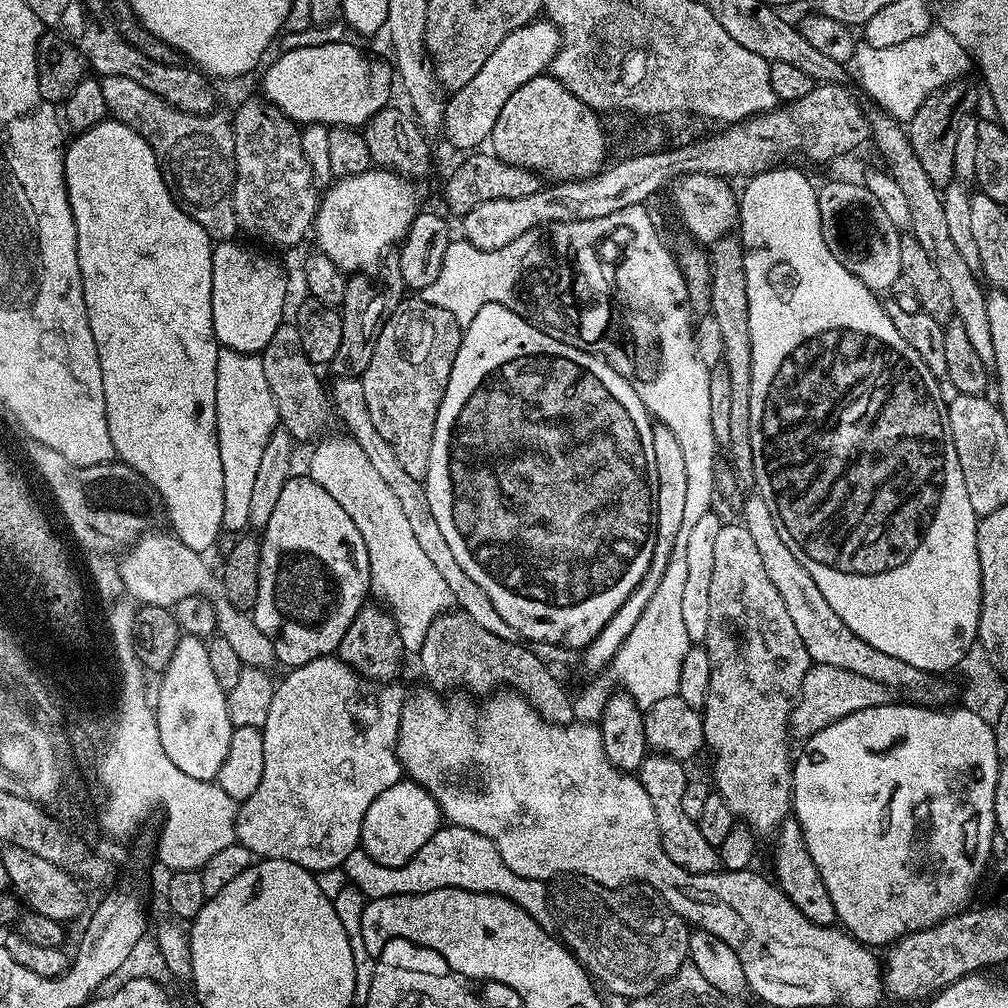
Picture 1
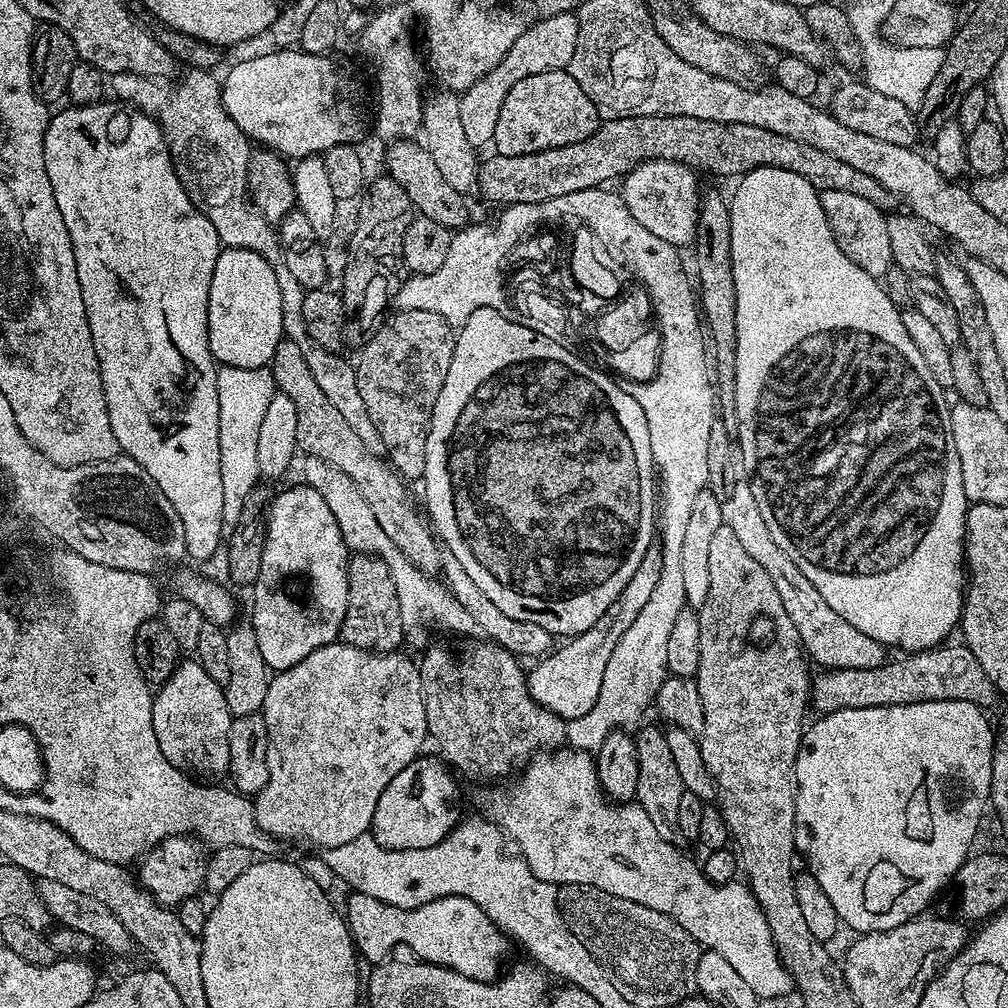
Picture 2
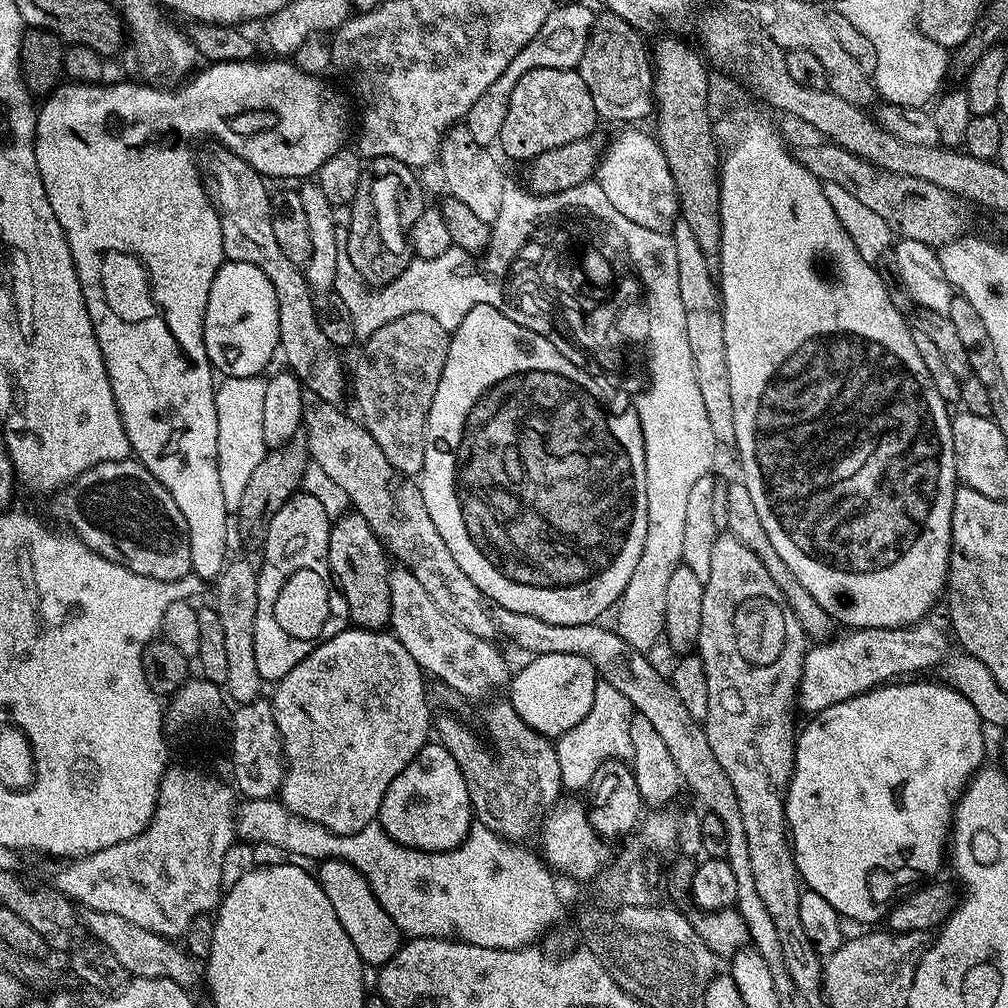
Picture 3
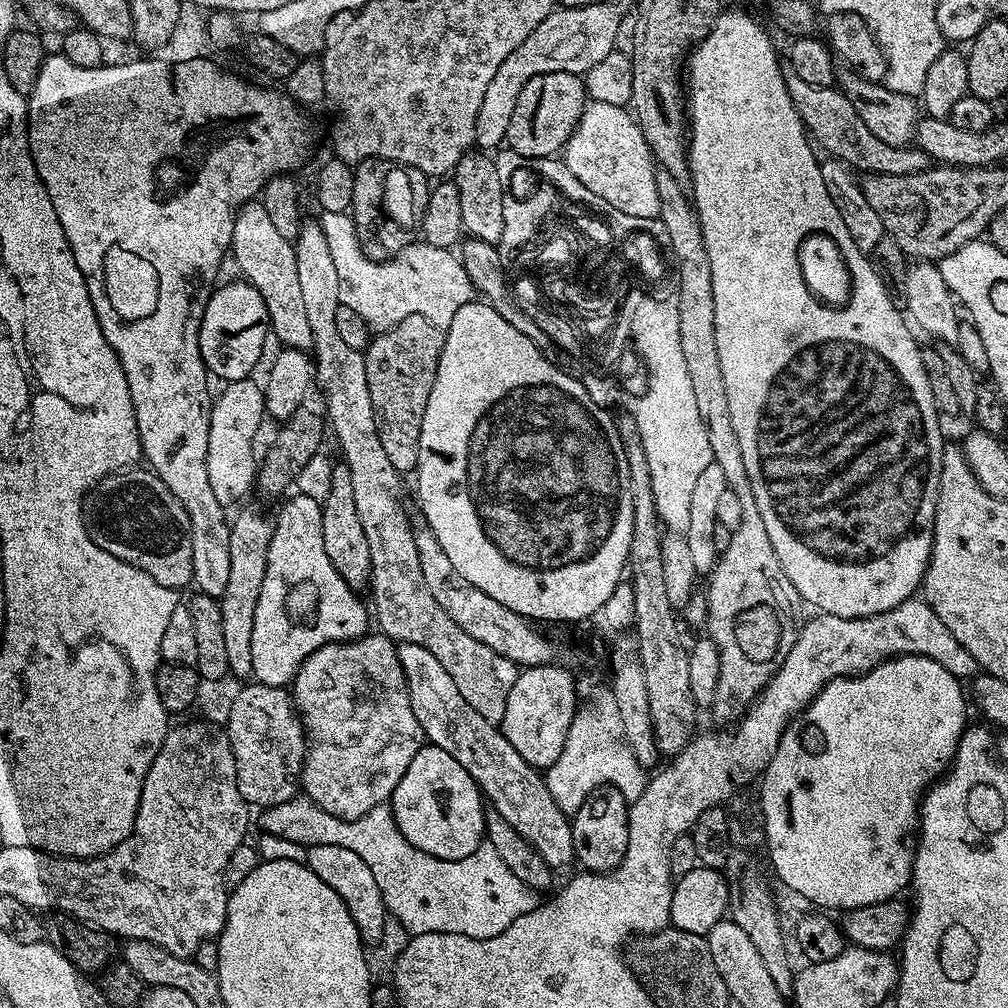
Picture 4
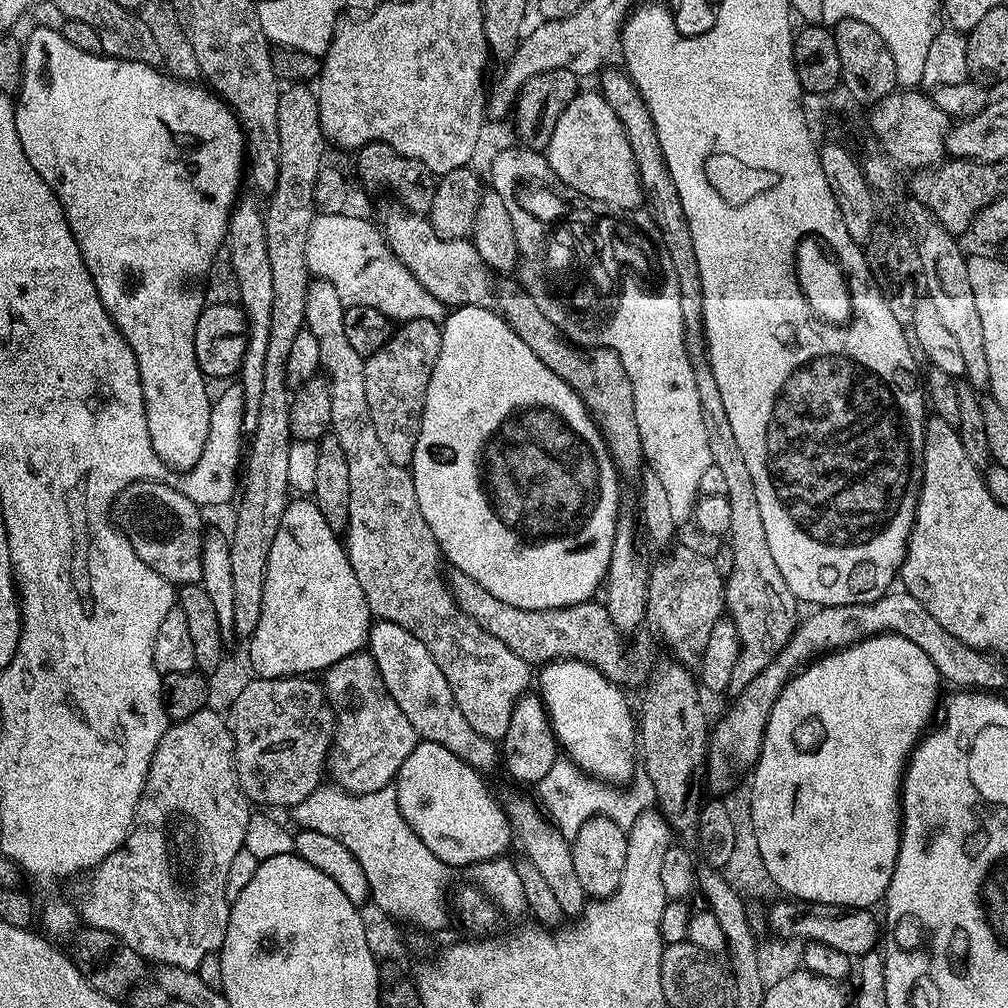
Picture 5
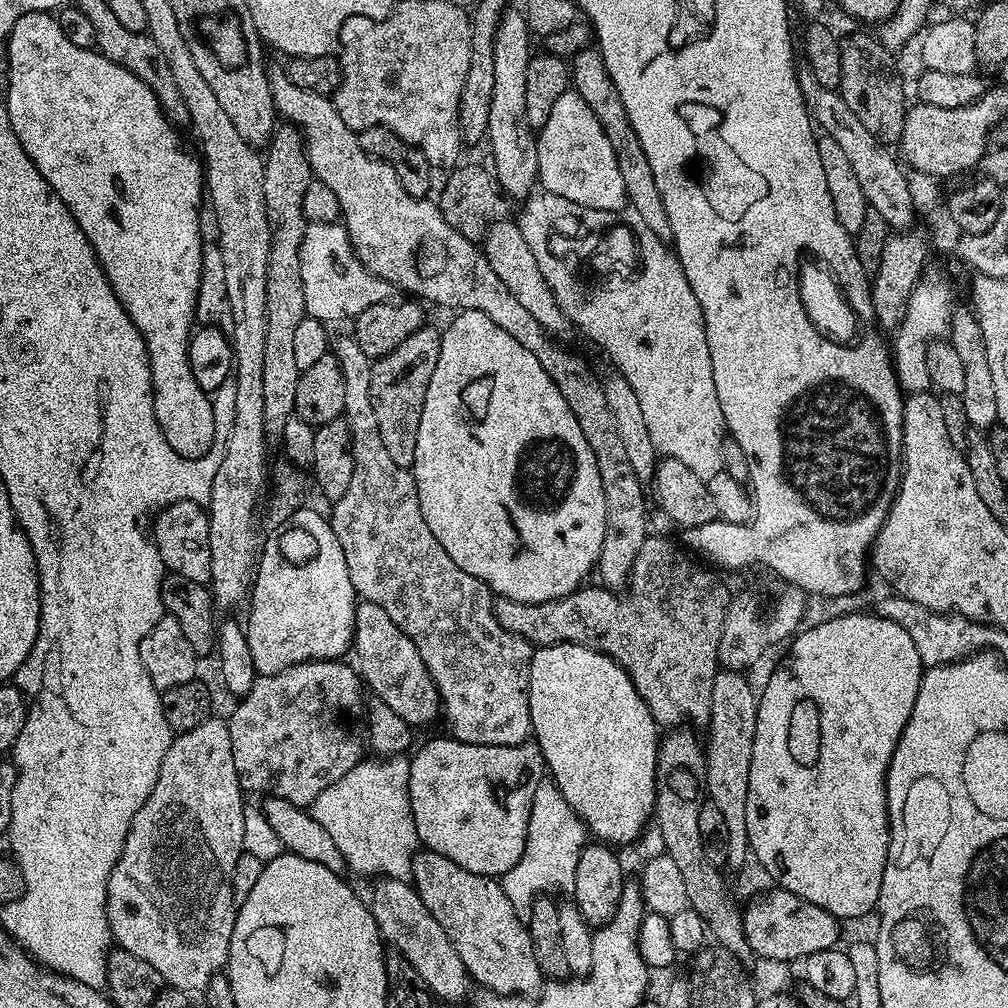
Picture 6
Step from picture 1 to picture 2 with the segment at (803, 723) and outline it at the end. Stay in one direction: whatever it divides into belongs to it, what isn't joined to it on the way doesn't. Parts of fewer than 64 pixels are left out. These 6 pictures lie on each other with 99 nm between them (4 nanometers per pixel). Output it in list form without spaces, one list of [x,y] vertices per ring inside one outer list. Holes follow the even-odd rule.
[[[956,642],[945,643],[938,648],[928,648],[925,652],[914,652],[911,654],[901,655],[901,660],[889,659],[882,666],[877,668],[867,668],[866,670],[850,670],[849,668],[833,668],[831,670],[821,671],[820,677],[813,679],[810,684],[810,704],[813,709],[817,708],[817,713],[837,712],[838,710],[862,710],[866,706],[898,706],[899,704],[913,704],[914,702],[930,702],[931,700],[957,700],[958,702],[970,702],[971,704],[979,704],[981,706],[989,706],[995,700],[998,700],[998,693],[994,682],[990,682],[990,678],[986,674],[986,670],[982,670],[982,665],[978,663],[978,658],[974,658],[974,654],[970,654],[970,650],[965,648],[963,643]]]

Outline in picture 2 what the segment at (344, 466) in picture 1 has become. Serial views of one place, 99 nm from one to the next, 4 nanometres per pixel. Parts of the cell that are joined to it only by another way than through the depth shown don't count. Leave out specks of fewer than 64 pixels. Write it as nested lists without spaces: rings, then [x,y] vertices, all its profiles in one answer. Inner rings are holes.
[[[317,456],[307,457],[306,463],[308,472],[312,475],[311,486],[314,490],[318,490],[318,494],[322,494],[326,506],[330,506],[330,510],[333,511],[334,518],[344,535],[344,543],[355,553],[378,556],[386,562],[394,578],[394,590],[398,590],[398,606],[402,606],[402,626],[406,629],[406,640],[409,645],[423,642],[423,624],[442,624],[454,632],[461,632],[464,636],[481,635],[478,622],[463,608],[462,602],[458,602],[458,598],[454,598],[439,579],[436,581],[436,578],[429,573],[414,566],[410,558],[406,558],[406,554],[402,554],[402,550],[398,550],[398,546],[390,542],[386,530],[382,530],[382,526],[378,524],[374,510],[370,508],[366,498],[349,476]]]

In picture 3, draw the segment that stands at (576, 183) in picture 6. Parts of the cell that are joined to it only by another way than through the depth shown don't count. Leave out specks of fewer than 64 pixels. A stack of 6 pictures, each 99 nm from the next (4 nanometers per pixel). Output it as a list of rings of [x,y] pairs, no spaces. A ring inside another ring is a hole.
[[[624,126],[620,133],[603,149],[594,173],[595,183],[602,186],[610,206],[618,210],[620,219],[638,222],[646,230],[671,233],[680,216],[680,199],[666,166],[666,154],[656,143],[655,135],[639,132],[639,127]]]

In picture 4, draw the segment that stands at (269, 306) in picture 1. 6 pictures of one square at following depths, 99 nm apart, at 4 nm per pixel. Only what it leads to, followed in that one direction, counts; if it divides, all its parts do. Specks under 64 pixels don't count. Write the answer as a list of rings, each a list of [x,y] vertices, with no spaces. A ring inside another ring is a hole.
[[[235,279],[229,284],[221,283],[213,291],[200,323],[200,353],[204,364],[213,377],[221,376],[224,382],[249,379],[264,356],[264,343],[270,340],[268,311],[262,294],[247,280]]]

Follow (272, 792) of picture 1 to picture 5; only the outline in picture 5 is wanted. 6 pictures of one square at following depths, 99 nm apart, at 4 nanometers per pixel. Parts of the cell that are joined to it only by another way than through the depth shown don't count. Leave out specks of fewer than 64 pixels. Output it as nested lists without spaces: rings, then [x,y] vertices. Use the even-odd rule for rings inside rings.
[[[361,650],[334,662],[322,676],[324,695],[336,711],[336,732],[328,749],[327,775],[331,783],[346,792],[370,794],[389,787],[396,772],[410,758],[410,750],[418,742],[414,726],[406,714],[398,710],[398,702],[390,698],[382,674],[367,650]]]

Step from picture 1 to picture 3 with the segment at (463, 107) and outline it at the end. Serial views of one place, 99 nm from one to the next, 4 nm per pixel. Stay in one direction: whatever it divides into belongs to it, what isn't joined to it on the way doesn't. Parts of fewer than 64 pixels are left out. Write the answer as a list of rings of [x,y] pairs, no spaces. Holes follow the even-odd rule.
[[[564,4],[561,8],[560,5],[553,7],[546,22],[542,22],[542,30],[537,36],[530,42],[526,42],[526,46],[522,46],[518,54],[514,54],[514,62],[510,62],[510,66],[506,66],[506,70],[498,74],[494,86],[490,86],[490,90],[486,90],[486,94],[482,94],[482,98],[478,98],[474,106],[470,106],[466,123],[470,134],[474,134],[474,142],[492,146],[499,141],[502,122],[506,122],[506,110],[510,106],[510,94],[514,94],[514,86],[518,86],[518,78],[522,78],[522,74],[539,68],[575,69],[579,65],[596,18],[597,13],[591,12],[584,4]]]

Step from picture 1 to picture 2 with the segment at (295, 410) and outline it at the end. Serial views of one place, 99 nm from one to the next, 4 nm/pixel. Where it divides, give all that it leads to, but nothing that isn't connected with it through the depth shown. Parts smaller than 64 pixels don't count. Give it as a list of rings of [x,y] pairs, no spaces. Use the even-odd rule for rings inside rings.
[[[281,340],[270,367],[278,391],[286,394],[298,409],[297,449],[305,457],[322,458],[349,476],[374,510],[374,516],[378,518],[382,530],[386,530],[390,542],[394,542],[394,546],[398,546],[398,550],[402,550],[402,554],[406,554],[406,558],[410,558],[414,566],[429,574],[439,573],[442,548],[437,537],[430,531],[418,500],[416,505],[416,500],[408,489],[411,487],[397,475],[387,459],[368,449],[366,442],[362,442],[362,438],[358,438],[354,429],[342,419],[342,413],[327,400],[326,394],[322,394],[318,382],[314,382],[314,374],[310,374],[310,366],[306,366],[304,348],[295,340]]]

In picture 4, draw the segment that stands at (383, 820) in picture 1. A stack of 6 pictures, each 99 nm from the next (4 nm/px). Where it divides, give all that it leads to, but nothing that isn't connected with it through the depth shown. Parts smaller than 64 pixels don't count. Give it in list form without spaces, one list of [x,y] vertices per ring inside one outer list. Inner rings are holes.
[[[425,743],[418,754],[410,758],[402,782],[394,786],[390,807],[394,822],[398,822],[398,830],[402,830],[402,838],[434,858],[461,860],[474,854],[474,850],[485,843],[486,801],[480,788],[474,778],[470,778],[470,774],[446,754],[446,750],[433,744]]]

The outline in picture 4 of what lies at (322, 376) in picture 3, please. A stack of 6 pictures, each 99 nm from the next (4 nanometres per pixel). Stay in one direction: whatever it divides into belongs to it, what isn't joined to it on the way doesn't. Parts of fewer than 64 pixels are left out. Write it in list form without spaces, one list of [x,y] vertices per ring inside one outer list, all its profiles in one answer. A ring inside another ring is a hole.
[[[249,202],[239,205],[232,235],[231,259],[236,259],[240,267],[239,275],[253,284],[262,294],[268,311],[270,332],[276,336],[285,348],[311,349],[312,335],[310,321],[306,318],[306,310],[302,302],[302,290],[298,286],[298,262],[293,241],[282,238],[278,230],[274,230],[274,222],[270,222],[270,214],[266,214],[263,204]]]

